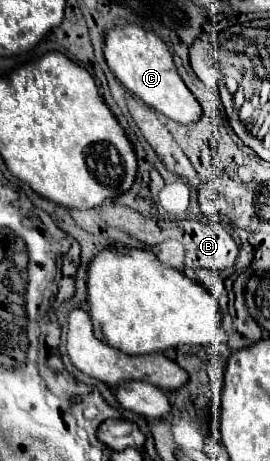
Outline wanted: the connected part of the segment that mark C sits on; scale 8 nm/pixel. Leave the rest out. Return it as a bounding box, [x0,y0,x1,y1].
[104,25,202,123]

